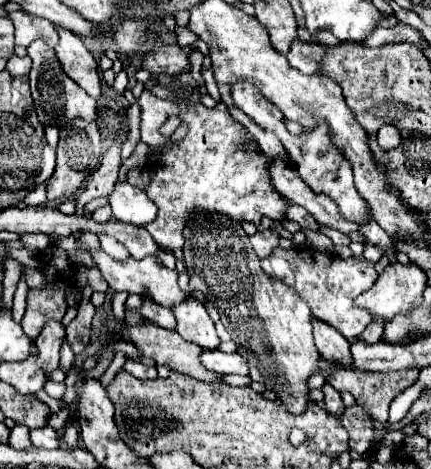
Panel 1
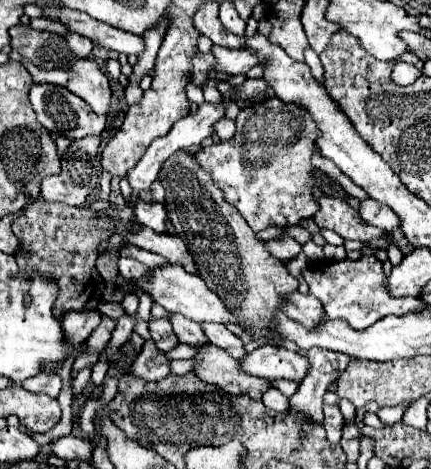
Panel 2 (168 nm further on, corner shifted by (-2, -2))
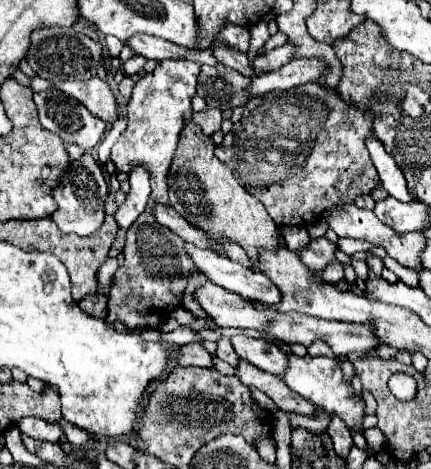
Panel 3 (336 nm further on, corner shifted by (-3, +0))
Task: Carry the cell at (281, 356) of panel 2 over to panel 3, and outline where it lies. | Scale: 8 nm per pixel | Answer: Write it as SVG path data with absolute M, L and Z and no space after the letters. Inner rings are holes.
M291 353L289 355L289 369L285 375L281 375L281 379L291 387L291 391L299 393L301 397L315 403L317 407L323 407L329 415L339 415L347 423L347 427L363 433L365 401L361 395L357 395L353 385L343 379L341 365L337 363L335 357L309 357L309 355L297 357Z

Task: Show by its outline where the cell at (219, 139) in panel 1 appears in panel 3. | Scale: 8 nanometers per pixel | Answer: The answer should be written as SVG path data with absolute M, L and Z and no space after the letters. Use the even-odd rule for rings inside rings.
M313 81L313 83L307 83L307 85L299 85L299 87L291 89L291 91L269 91L267 95L259 95L259 97L251 99L245 107L247 107L247 109L243 111L241 121L235 123L233 129L225 135L223 143L217 145L215 155L217 155L219 161L227 163L227 167L231 167L235 173L247 177L247 189L262 202L277 227L285 227L285 225L309 225L309 223L313 223L319 215L323 215L329 207L353 203L359 195L371 193L371 191L381 183L381 181L379 181L379 175L377 175L377 169L373 167L371 157L369 157L369 153L367 153L367 149L365 149L365 139L373 135L373 119L375 119L375 113L369 111L369 109L359 109L359 107L355 107L355 105L343 101L337 89L327 89L327 87L319 85L317 81Z

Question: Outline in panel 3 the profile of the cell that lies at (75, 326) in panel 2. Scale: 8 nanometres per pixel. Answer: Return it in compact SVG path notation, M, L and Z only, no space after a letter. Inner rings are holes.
M89 293L81 299L81 307L89 313L89 315L97 315L97 317L105 317L107 315L107 301L109 297L103 293Z

